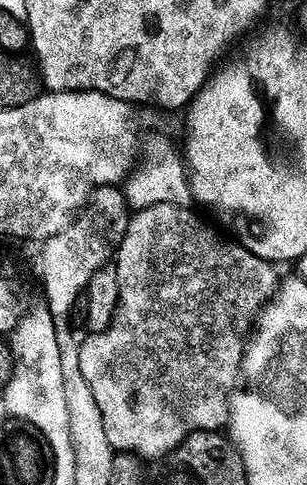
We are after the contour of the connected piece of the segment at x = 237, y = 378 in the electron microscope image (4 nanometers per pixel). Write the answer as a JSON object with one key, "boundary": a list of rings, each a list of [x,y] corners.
{"boundary":[[[162,203],[138,208],[128,218],[127,235],[119,242],[113,259],[119,269],[119,283],[123,286],[123,295],[143,296],[136,303],[124,302],[117,312],[115,322],[110,327],[106,327],[103,331],[90,332],[86,336],[88,339],[84,338],[79,345],[82,373],[85,381],[89,381],[89,389],[93,389],[97,407],[101,409],[105,437],[109,441],[112,452],[129,451],[147,461],[162,459],[181,441],[185,441],[185,437],[189,437],[195,431],[219,431],[228,426],[231,418],[231,397],[241,383],[243,350],[247,348],[247,340],[259,312],[275,298],[281,282],[281,275],[275,272],[276,264],[272,260],[257,257],[234,238],[224,234],[222,230],[214,231],[201,216],[194,215],[191,210],[190,206],[178,207],[172,203]]]}

